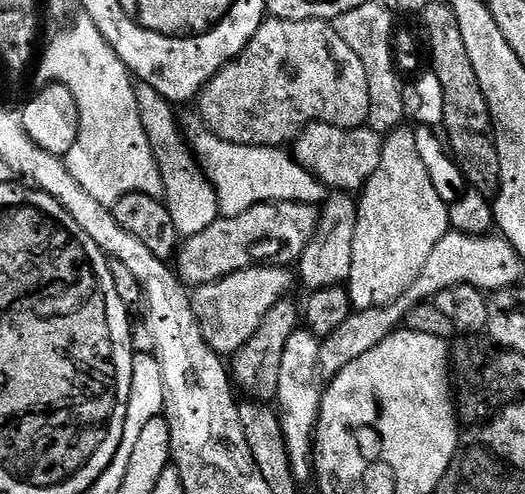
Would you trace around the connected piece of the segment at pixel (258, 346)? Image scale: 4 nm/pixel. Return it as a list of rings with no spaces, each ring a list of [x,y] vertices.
[[[285,298],[276,304],[274,310],[266,314],[254,338],[250,338],[250,342],[246,342],[246,346],[242,346],[231,357],[230,375],[235,387],[241,393],[244,391],[246,394],[244,396],[249,401],[272,402],[276,400],[278,374],[282,371],[282,354],[286,350],[286,342],[290,342],[290,334],[294,334],[302,324],[301,309],[295,308],[290,301],[291,299]]]

